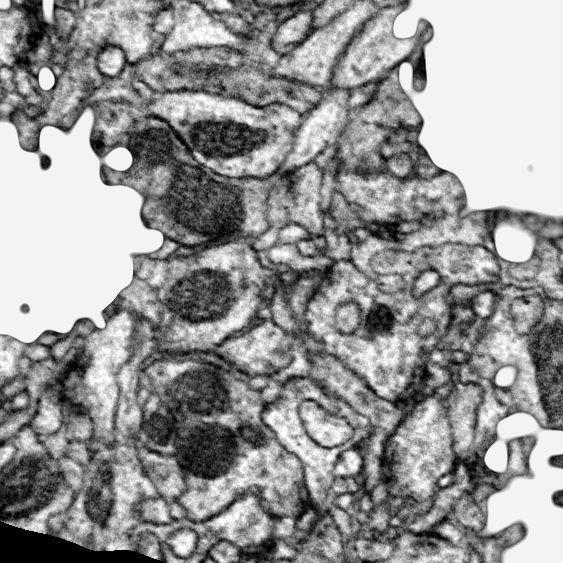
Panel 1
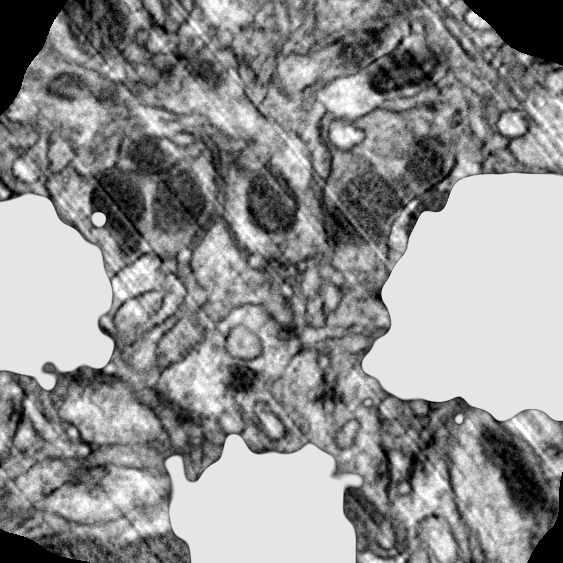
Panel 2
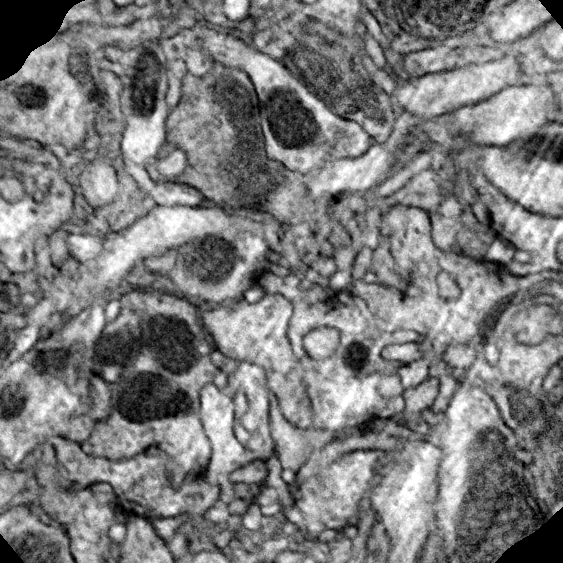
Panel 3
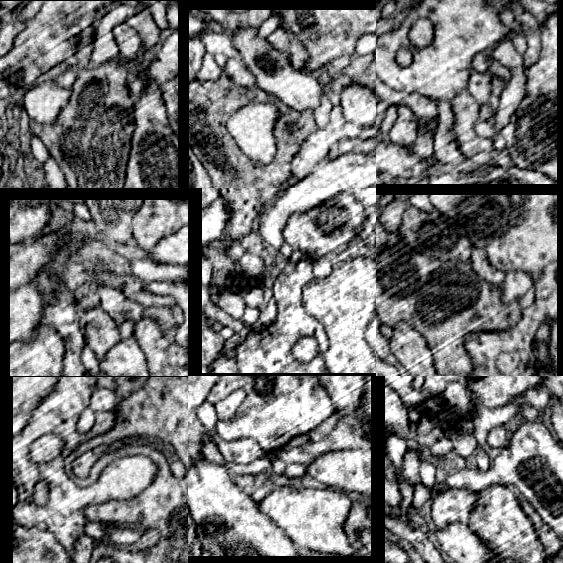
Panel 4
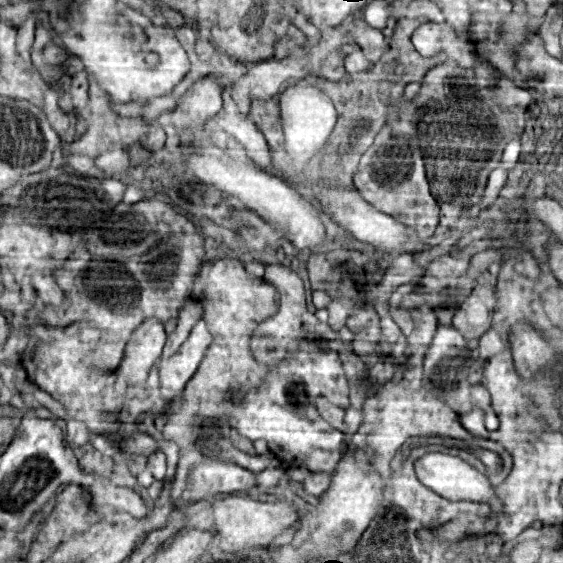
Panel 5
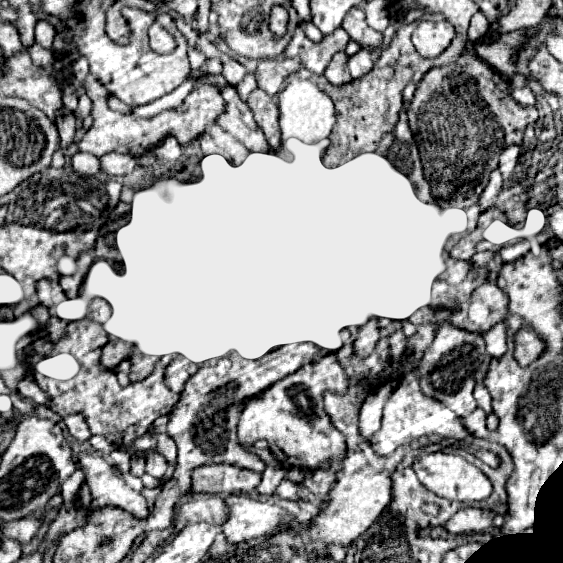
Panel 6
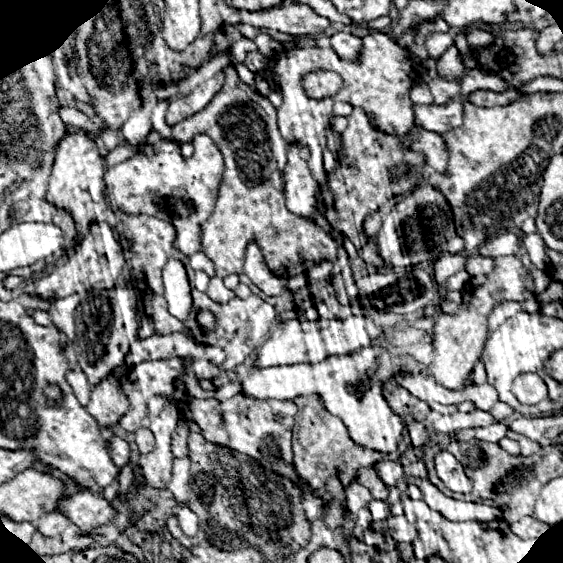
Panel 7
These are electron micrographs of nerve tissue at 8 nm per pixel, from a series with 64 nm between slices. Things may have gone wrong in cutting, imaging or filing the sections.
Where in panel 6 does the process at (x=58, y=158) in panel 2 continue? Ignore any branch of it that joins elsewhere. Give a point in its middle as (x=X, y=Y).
(x=52, y=296)

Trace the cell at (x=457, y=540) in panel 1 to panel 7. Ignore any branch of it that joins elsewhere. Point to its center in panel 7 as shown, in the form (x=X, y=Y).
(x=118, y=39)

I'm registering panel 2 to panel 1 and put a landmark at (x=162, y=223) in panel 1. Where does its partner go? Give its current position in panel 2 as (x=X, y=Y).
(x=347, y=166)

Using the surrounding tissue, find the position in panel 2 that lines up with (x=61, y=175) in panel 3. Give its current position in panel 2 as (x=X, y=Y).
(x=286, y=37)

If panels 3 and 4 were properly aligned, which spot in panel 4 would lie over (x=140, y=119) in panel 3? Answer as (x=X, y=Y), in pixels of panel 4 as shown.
(x=286, y=75)

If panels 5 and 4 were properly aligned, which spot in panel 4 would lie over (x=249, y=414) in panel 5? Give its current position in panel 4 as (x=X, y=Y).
(x=309, y=406)

